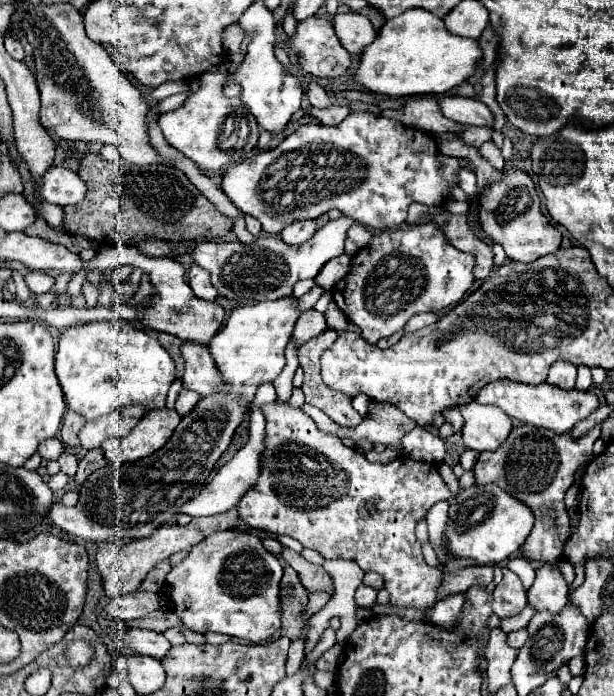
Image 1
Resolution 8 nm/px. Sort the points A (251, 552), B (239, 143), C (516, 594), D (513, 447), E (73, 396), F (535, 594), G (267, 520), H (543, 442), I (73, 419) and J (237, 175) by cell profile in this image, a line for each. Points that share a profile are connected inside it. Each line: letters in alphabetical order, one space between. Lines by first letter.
A
B
C
D H
E
F
G
I
J

